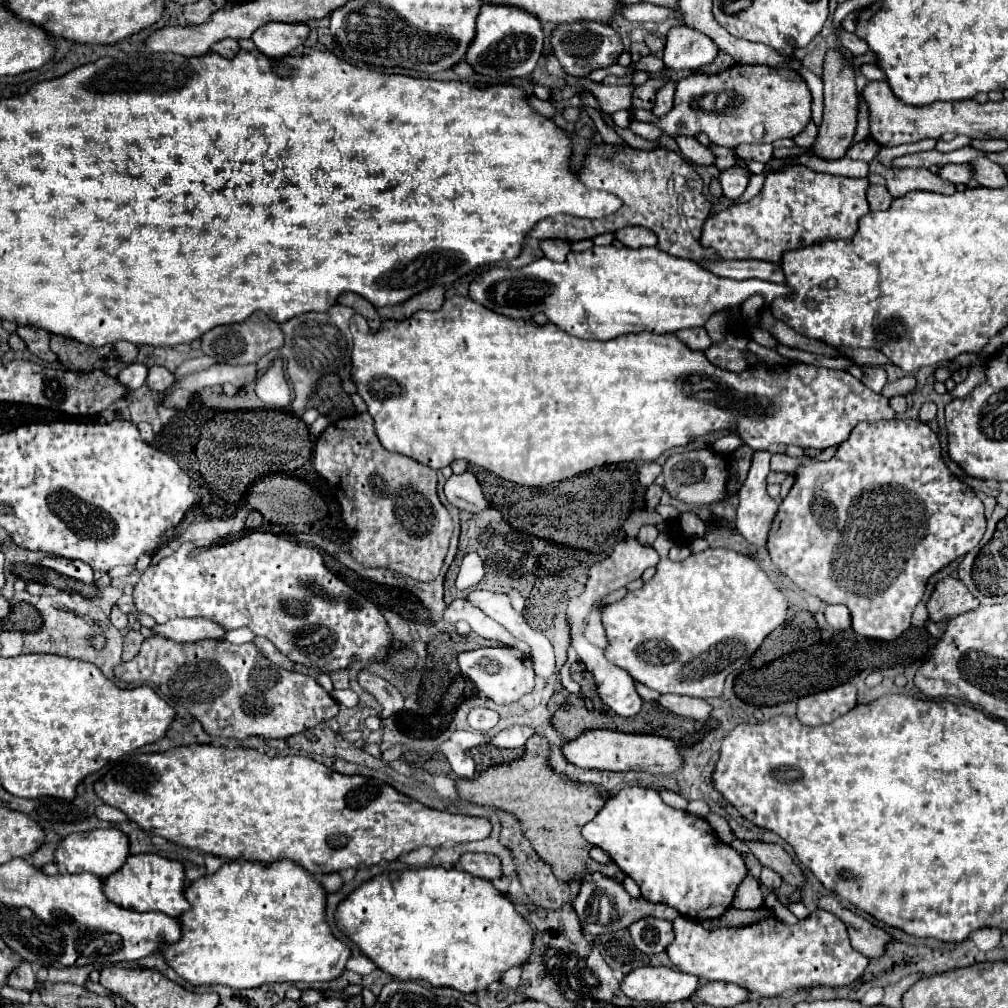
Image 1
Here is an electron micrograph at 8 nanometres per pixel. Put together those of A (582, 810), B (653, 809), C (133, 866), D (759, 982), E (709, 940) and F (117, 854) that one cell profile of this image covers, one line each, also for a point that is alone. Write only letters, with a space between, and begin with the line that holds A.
A
B
C
D E
F

